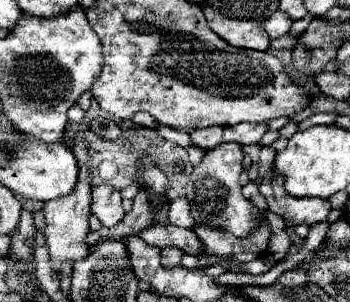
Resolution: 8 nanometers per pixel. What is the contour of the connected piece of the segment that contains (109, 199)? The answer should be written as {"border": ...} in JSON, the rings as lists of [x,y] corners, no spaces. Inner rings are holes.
{"border":[[[100,184],[92,190],[92,214],[102,222],[104,228],[116,226],[124,218],[122,196],[108,184]]]}

